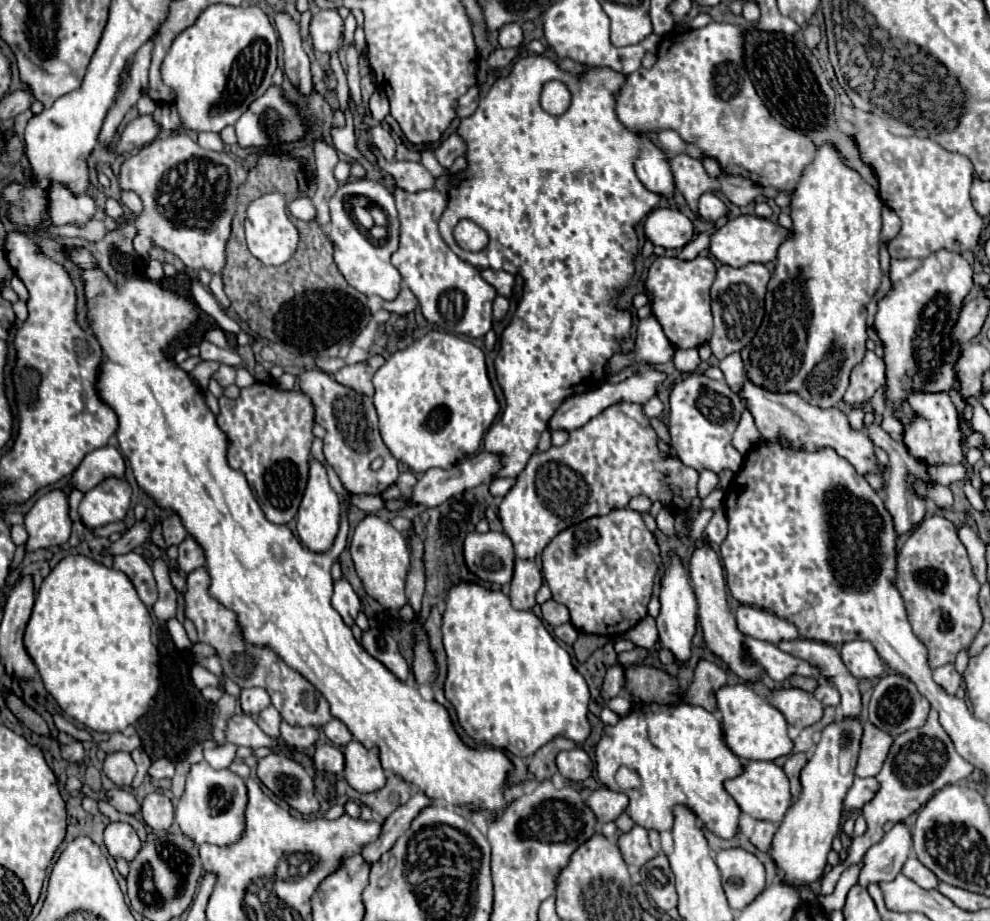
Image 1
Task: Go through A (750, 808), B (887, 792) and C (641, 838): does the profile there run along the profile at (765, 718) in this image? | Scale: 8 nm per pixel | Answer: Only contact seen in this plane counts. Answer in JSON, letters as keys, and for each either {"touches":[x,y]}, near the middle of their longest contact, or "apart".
{"A":{"touches":[759,760]},"B":"apart","C":"apart"}

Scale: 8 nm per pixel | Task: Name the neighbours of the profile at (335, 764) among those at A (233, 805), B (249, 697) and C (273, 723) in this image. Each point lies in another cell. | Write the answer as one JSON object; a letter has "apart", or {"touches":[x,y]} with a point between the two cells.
{"A":"apart","B":"apart","C":"apart"}

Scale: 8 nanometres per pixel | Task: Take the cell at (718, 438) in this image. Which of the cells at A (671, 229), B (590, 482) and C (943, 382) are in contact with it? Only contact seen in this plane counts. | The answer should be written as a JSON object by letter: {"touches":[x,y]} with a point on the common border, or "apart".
{"A":"apart","B":{"touches":[684,463]},"C":"apart"}

